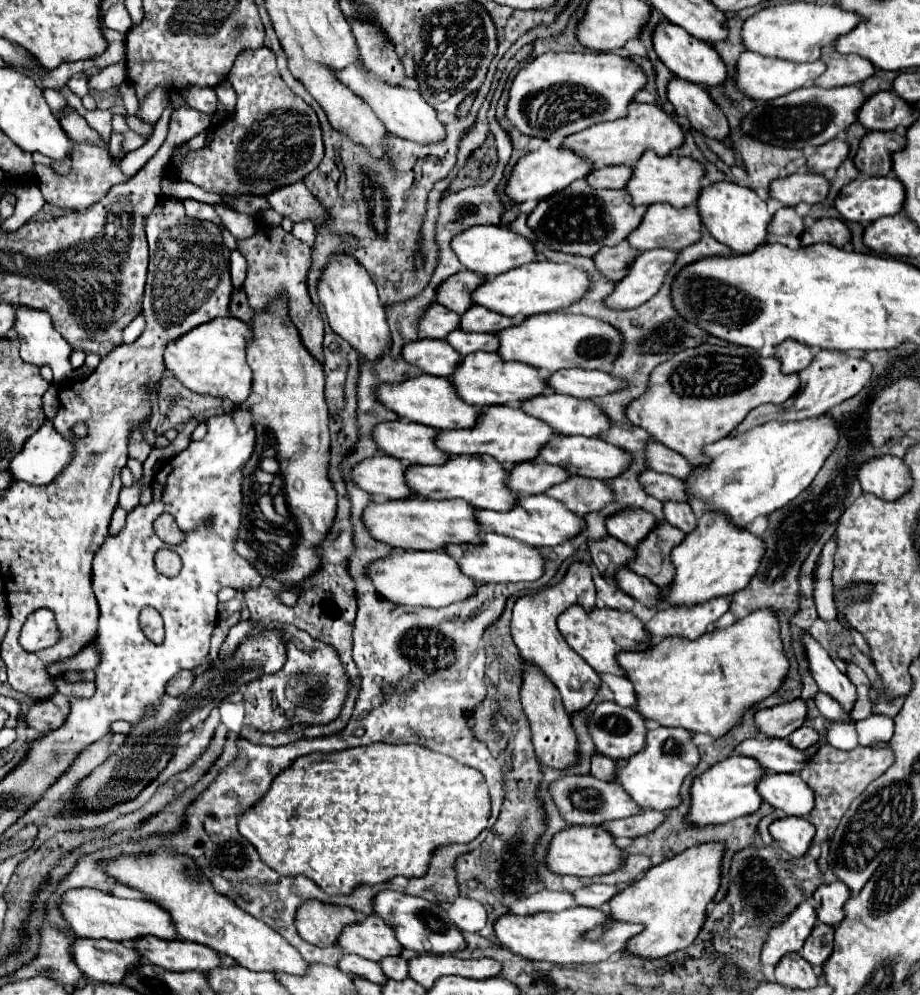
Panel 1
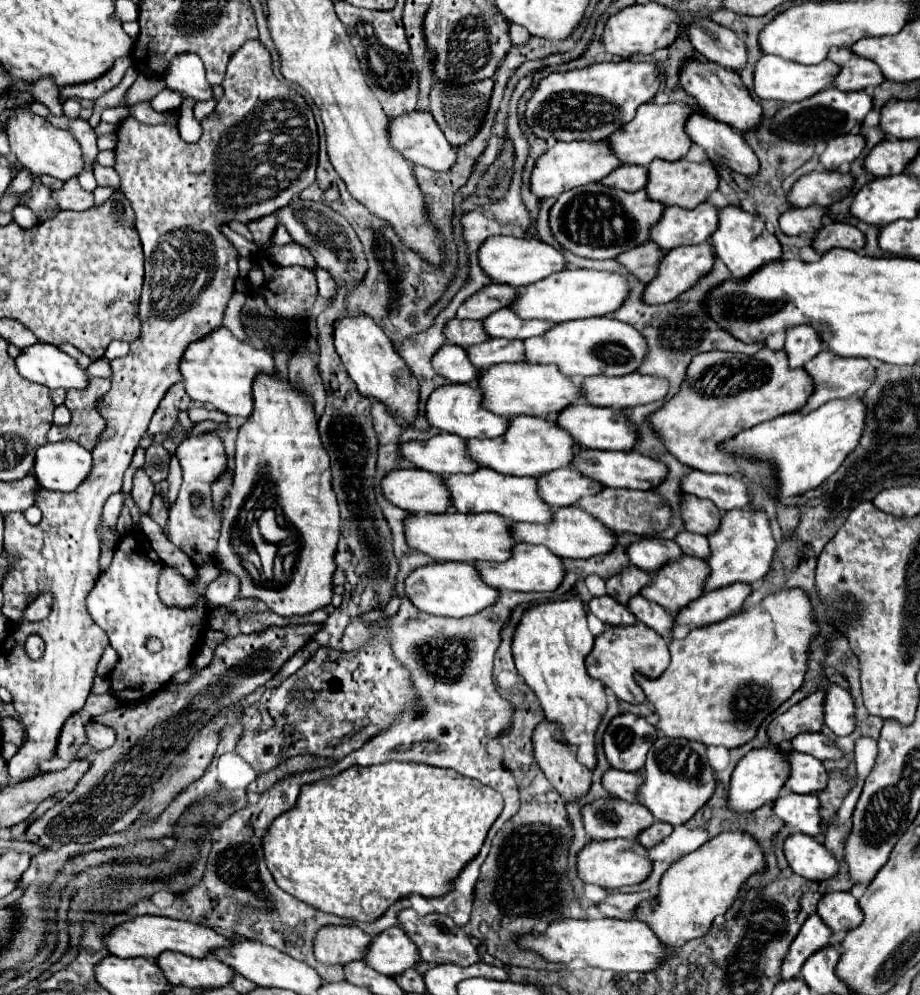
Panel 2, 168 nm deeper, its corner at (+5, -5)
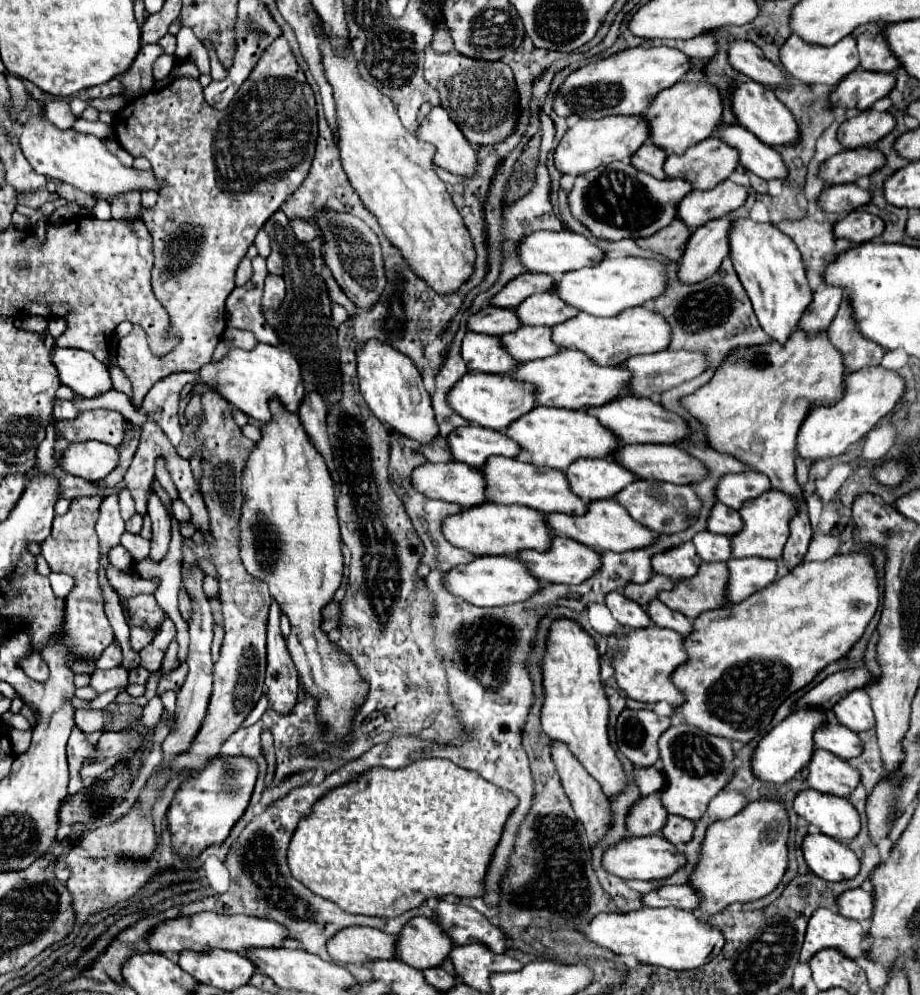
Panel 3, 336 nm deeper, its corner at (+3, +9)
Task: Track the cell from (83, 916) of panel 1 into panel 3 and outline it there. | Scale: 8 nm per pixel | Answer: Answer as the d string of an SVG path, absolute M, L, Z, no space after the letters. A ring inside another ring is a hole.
M201 912L193 916L181 916L173 920L159 922L149 932L149 948L157 952L181 952L185 948L203 952L209 948L221 948L221 950L235 950L245 952L247 948L277 948L289 938L289 932L273 922L273 920L261 920L251 916L225 916L217 912Z

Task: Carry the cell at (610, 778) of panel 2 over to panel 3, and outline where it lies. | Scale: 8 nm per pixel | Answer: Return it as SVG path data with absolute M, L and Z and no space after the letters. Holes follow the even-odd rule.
M657 766L635 768L635 784L637 784L641 796L647 796L653 792L659 792L665 784L665 778Z

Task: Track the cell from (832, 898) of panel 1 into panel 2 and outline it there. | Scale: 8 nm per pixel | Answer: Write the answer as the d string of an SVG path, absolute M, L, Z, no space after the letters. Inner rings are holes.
M833 892L825 894L819 902L817 914L821 920L833 930L853 930L863 922L863 912L859 908L857 898L851 892Z

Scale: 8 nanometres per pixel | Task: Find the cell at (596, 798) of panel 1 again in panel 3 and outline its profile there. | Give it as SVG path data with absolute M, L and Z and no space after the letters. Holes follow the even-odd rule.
M649 794L639 798L629 810L625 818L625 826L629 836L649 836L659 834L667 822L667 810L661 806L659 794Z

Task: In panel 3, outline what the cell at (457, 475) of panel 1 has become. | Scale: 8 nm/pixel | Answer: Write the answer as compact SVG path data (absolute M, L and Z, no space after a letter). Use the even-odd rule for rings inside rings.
M493 456L487 458L485 466L479 468L481 476L485 478L485 498L487 502L495 504L521 504L529 506L539 512L563 512L563 514L585 514L587 504L577 498L569 484L565 474L553 468L539 468L527 462L521 462L519 458L505 458L505 456Z

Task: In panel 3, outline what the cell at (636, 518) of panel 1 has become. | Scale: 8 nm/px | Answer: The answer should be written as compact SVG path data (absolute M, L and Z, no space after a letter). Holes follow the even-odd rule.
M683 542L681 546L673 546L673 550L665 550L653 556L653 572L665 574L673 580L689 578L697 572L701 558L695 552L693 542Z

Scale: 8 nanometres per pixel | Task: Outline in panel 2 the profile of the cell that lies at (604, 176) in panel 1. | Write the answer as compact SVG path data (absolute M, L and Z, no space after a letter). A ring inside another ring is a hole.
M623 164L615 172L605 176L603 184L611 184L613 188L623 188L627 192L641 190L647 184L647 168L635 164Z

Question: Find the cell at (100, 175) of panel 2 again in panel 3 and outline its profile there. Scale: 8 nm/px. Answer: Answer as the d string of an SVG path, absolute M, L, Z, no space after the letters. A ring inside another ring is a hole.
M125 194L125 198L117 198L117 202L111 202L111 214L115 218L139 218L139 206L141 206L141 194Z

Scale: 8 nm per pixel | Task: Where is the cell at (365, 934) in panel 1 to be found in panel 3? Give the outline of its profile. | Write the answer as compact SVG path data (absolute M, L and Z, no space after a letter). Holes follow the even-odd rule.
M425 916L411 918L397 936L397 960L417 970L439 966L449 956L451 948L441 928Z

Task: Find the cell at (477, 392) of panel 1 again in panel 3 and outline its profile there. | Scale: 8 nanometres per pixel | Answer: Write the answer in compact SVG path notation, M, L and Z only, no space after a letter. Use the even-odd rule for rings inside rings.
M559 350L551 358L531 360L519 364L513 374L515 380L531 384L535 388L535 404L557 406L557 408L589 408L601 406L625 394L625 382L629 382L629 372L621 366L597 366L583 352L577 350Z

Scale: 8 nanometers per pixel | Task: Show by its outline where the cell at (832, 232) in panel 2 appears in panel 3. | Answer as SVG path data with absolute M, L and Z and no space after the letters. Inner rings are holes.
M853 210L833 224L835 238L847 238L853 244L869 242L875 236L881 236L881 232L883 232L883 220L865 210Z

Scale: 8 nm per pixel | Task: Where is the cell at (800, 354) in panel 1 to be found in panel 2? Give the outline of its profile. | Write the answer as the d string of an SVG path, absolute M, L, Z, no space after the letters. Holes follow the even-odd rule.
M803 324L803 326L795 326L795 328L787 330L785 350L789 354L789 366L791 368L801 368L819 350L823 350L823 342L811 326Z

